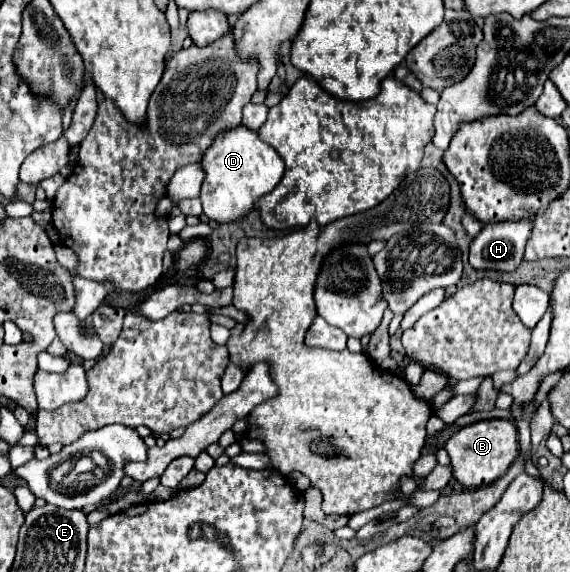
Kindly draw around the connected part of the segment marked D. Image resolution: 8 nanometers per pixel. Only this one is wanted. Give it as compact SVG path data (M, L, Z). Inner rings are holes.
M242 123L234 129L226 129L226 133L222 135L218 133L210 149L206 149L206 153L202 155L200 165L206 173L200 201L204 213L218 223L242 219L262 195L270 193L280 183L284 175L282 157L270 145L266 145L256 131L248 129Z

